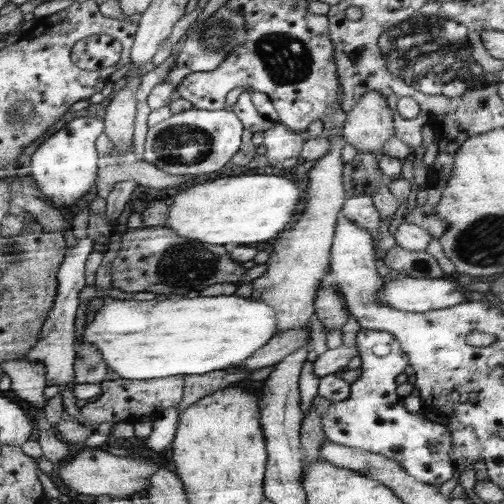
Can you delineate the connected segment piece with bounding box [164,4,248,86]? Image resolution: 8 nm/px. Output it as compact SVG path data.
M221 6L210 18L200 21L200 27L196 29L196 22L172 49L172 55L177 56L175 66L170 69L170 74L164 83L180 84L186 75L193 72L213 71L220 66L238 46L241 46L248 38L248 27L245 17L240 12L234 12L232 8Z

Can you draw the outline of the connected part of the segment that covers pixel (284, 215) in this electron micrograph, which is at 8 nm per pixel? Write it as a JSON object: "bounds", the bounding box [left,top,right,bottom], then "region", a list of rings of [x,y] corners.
{"bounds":[165,174,300,244],"region":[[[244,174],[244,176],[224,176],[212,182],[196,184],[196,186],[184,186],[188,190],[178,192],[172,198],[172,204],[168,205],[165,226],[174,229],[180,236],[199,240],[203,243],[222,244],[258,244],[274,240],[280,232],[295,222],[294,216],[298,214],[300,204],[300,188],[296,182],[284,178],[284,176],[272,176],[272,174]]]}

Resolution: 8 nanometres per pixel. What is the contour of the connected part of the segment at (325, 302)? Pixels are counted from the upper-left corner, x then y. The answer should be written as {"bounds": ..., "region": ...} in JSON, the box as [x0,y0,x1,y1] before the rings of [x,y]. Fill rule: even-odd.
{"bounds":[316,287,350,332],"region":[[[322,287],[316,298],[316,313],[318,320],[326,327],[328,332],[341,330],[350,318],[344,298],[330,287]]]}

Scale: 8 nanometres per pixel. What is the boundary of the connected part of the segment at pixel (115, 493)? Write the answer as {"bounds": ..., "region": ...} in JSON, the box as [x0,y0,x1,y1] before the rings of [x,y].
{"bounds":[55,447,161,498],"region":[[[86,447],[72,455],[64,464],[55,467],[56,478],[78,494],[90,496],[111,496],[112,498],[129,498],[144,494],[151,483],[149,478],[161,467],[158,463],[144,458],[119,457],[97,447]]]}

